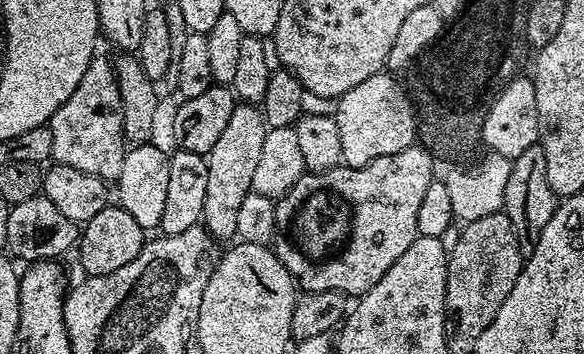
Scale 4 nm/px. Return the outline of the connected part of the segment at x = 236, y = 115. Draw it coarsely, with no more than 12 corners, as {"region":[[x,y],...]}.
{"region":[[238,102],[205,160],[203,226],[237,235],[239,205],[269,133],[262,108]]}

